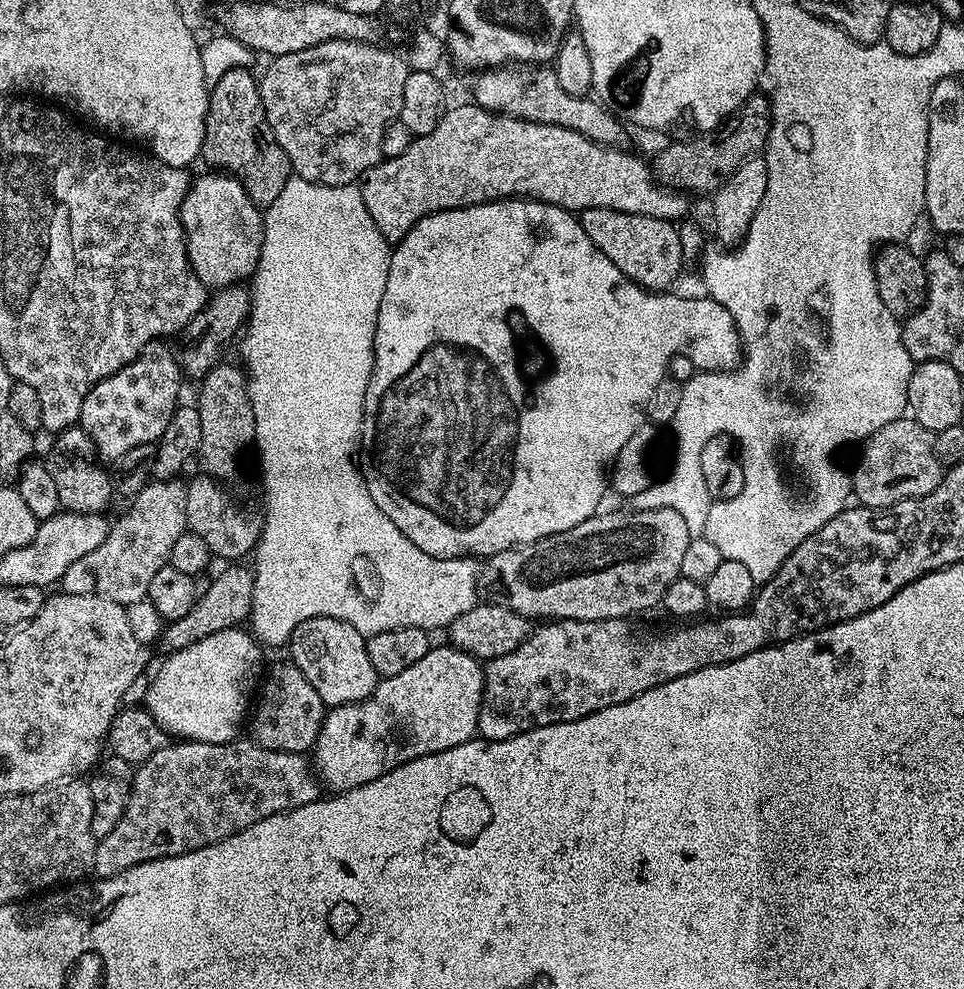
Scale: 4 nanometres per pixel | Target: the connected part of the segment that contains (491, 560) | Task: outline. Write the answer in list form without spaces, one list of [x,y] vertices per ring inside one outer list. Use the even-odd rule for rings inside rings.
[[[663,508],[662,510],[627,510],[628,512],[604,511],[597,511],[595,516],[586,518],[586,522],[582,522],[565,532],[559,532],[553,536],[535,540],[533,544],[519,544],[516,548],[502,550],[498,554],[487,557],[478,568],[476,587],[479,595],[487,603],[501,604],[506,606],[506,610],[514,610],[514,614],[522,614],[529,618],[537,616],[537,621],[540,622],[547,621],[549,618],[558,620],[622,620],[632,618],[635,612],[648,612],[655,604],[657,607],[663,601],[670,582],[674,582],[680,577],[682,558],[686,551],[686,546],[690,546],[690,542],[694,538],[694,533],[686,526],[686,521],[683,520],[682,514],[678,514],[669,508]]]

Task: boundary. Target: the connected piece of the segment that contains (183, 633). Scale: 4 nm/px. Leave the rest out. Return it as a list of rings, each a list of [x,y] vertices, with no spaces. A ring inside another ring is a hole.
[[[228,564],[222,572],[213,575],[206,592],[194,609],[190,610],[185,618],[169,621],[167,628],[161,631],[159,638],[154,642],[154,648],[157,648],[162,656],[169,656],[202,638],[209,637],[210,634],[243,625],[252,615],[254,596],[253,571],[244,566],[246,565]]]

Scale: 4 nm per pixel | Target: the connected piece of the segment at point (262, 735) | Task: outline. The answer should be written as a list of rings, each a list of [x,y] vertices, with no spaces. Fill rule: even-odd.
[[[285,662],[270,668],[259,685],[258,695],[250,712],[250,724],[252,720],[250,739],[253,744],[266,750],[307,753],[316,744],[326,706],[318,690],[314,690],[310,682],[306,682],[306,674],[302,674],[302,670],[298,670],[296,664]]]

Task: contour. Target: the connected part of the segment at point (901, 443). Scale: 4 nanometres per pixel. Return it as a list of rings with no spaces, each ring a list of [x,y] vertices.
[[[901,418],[882,426],[863,441],[856,469],[850,472],[850,488],[865,508],[892,508],[903,500],[930,494],[944,480],[945,465],[936,453],[936,437],[926,426]]]

